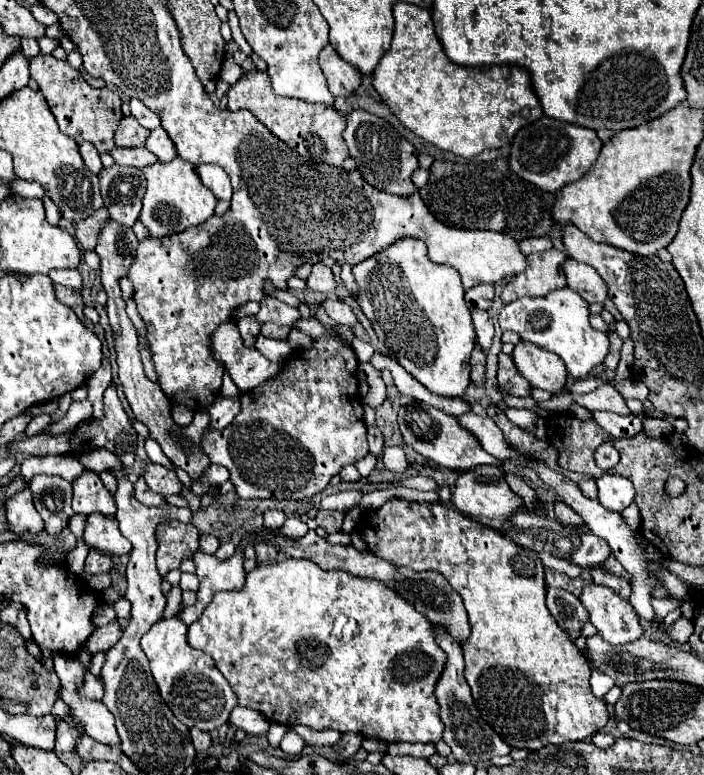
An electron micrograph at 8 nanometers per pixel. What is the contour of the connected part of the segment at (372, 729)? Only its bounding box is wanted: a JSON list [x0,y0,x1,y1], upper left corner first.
[188,558,446,742]

